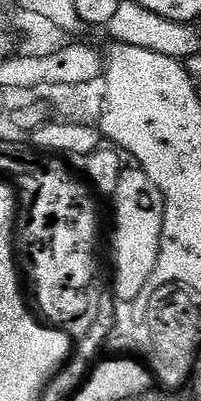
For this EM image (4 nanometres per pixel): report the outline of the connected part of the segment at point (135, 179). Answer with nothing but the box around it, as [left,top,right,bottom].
[111,167,165,303]

